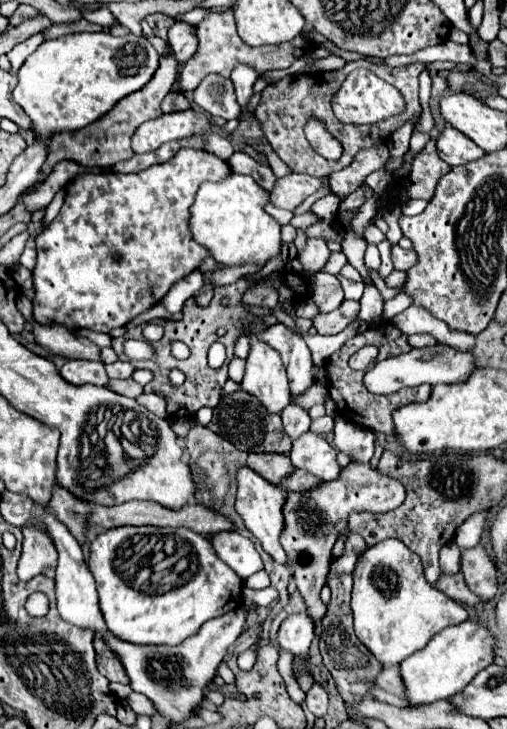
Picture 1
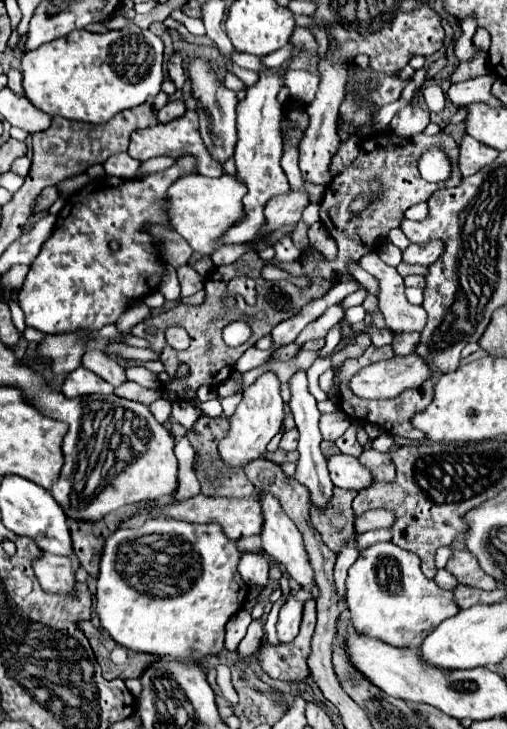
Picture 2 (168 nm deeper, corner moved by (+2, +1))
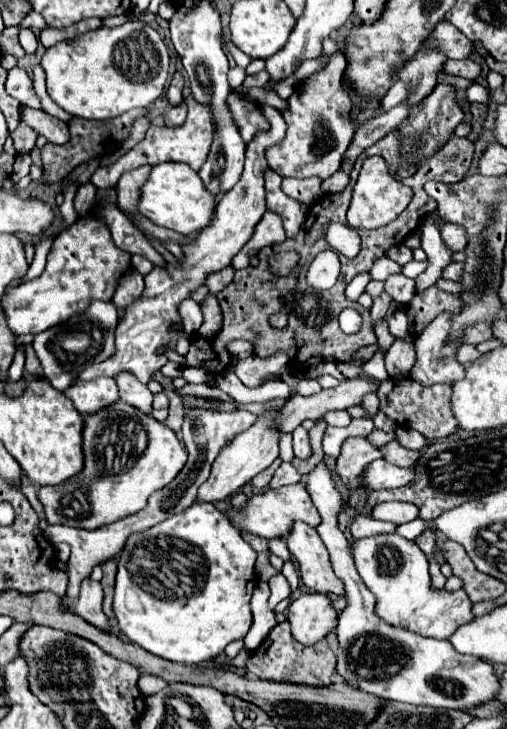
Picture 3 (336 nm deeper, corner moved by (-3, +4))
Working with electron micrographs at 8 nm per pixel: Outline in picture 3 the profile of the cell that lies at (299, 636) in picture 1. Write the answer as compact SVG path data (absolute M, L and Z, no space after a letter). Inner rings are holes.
M320 592L302 594L288 606L292 636L306 646L328 636L336 626L336 616L338 612L330 606L330 598Z

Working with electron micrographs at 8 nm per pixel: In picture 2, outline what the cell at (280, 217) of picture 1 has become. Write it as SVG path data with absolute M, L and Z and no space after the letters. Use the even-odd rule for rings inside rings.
M295 45L295 53L277 69L267 69L259 73L259 81L251 87L247 87L247 97L239 101L237 105L237 133L239 141L235 147L235 177L245 183L247 195L243 197L243 219L235 223L227 233L221 237L217 245L235 245L235 243L247 243L251 241L259 229L263 227L263 207L267 201L275 195L289 193L287 177L279 165L281 149L283 149L283 137L281 137L281 119L283 119L283 107L277 101L277 93L283 87L283 73L289 67L289 61L297 57L301 51L305 51L303 45Z

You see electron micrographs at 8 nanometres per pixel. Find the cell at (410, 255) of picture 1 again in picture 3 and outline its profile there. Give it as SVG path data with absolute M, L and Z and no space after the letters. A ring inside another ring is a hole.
M442 224L442 242L452 252L458 252L466 246L466 234L462 226L456 224Z

